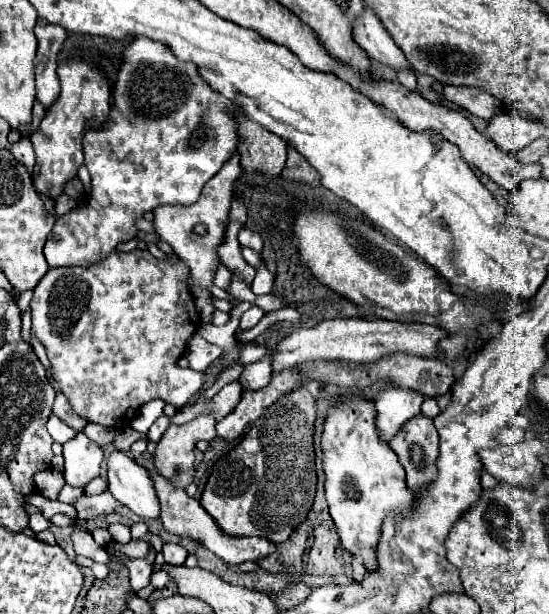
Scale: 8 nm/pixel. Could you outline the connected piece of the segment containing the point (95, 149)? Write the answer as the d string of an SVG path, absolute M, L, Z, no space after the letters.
M137 36L133 38L127 48L123 50L123 64L117 72L117 82L113 86L113 110L117 110L119 114L109 114L107 120L101 124L101 130L87 130L85 136L83 136L83 158L85 158L85 166L91 174L91 194L89 194L89 200L85 206L75 206L73 210L69 210L65 216L57 218L55 220L55 226L53 230L49 232L47 236L47 242L45 242L45 248L43 248L43 254L45 254L45 260L51 268L61 268L61 266L91 266L91 264L99 264L105 256L109 256L117 244L121 242L129 242L137 236L137 218L141 218L145 212L151 212L153 208L157 206L163 206L163 204L193 204L199 200L199 194L201 194L201 188L207 180L211 180L219 170L221 166L233 156L233 152L237 150L237 142L239 142L239 134L237 134L237 116L243 114L243 110L229 98L223 98L219 92L215 92L205 80L203 76L199 74L197 66L193 62L181 62L175 58L175 54L171 52L169 46L165 46L163 42L153 42L145 36Z

